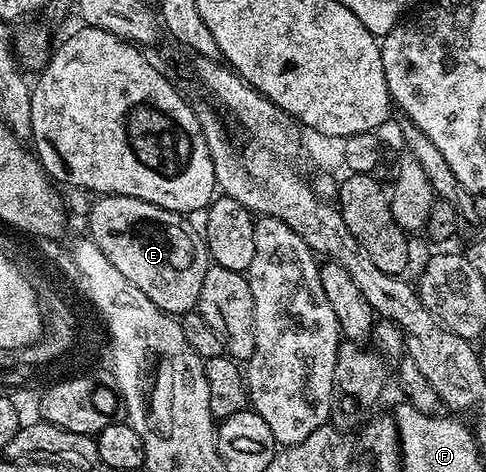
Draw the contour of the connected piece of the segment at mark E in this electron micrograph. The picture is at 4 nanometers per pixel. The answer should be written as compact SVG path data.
M101 196L93 200L92 210L87 215L87 236L97 244L111 263L114 263L127 279L130 279L163 312L173 315L191 313L196 309L198 295L202 291L202 279L210 264L208 244L204 241L201 230L191 225L183 213L166 211L154 203L146 203L133 197Z

